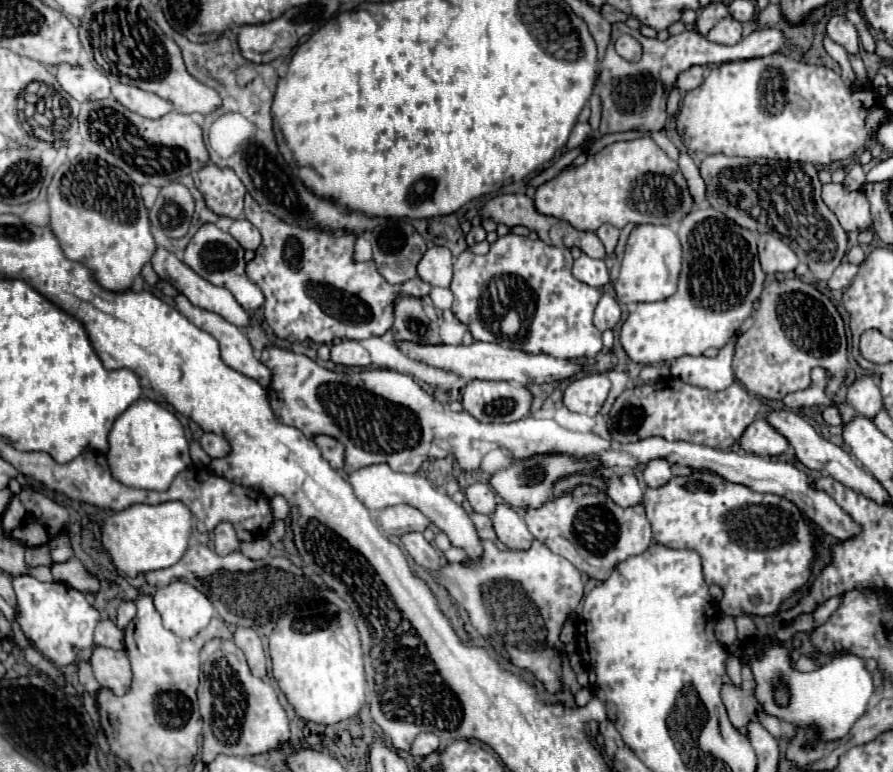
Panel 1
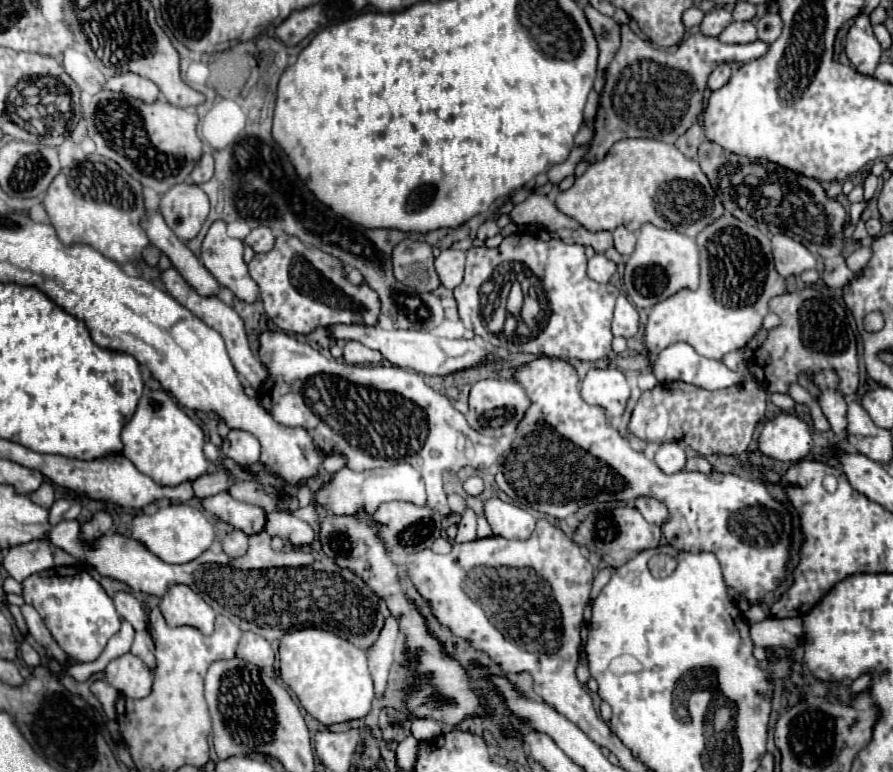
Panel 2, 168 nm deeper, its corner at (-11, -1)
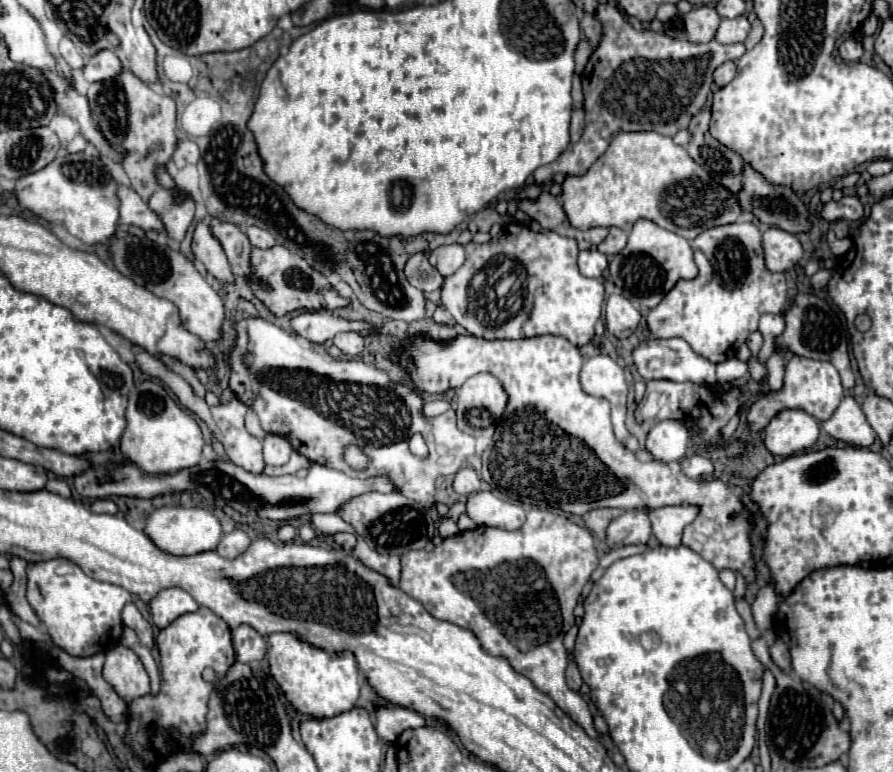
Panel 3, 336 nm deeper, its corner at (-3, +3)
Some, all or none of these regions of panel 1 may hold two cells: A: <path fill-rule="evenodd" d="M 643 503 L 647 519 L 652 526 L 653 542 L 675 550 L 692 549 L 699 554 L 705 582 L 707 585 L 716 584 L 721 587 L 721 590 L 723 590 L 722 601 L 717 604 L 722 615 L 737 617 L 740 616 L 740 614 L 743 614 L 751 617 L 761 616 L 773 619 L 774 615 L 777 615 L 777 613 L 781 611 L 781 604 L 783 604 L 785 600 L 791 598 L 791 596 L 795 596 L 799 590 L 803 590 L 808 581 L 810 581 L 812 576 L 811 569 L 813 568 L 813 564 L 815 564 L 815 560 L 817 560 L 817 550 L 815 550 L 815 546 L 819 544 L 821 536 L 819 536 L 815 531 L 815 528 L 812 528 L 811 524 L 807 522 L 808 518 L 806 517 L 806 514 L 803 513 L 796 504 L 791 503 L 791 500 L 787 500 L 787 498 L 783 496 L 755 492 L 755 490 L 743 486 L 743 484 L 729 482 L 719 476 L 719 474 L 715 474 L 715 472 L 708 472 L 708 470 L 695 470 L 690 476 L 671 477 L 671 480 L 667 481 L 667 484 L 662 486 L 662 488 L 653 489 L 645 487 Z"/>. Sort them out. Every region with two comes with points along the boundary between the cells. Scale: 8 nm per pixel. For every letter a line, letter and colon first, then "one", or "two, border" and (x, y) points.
A: one

